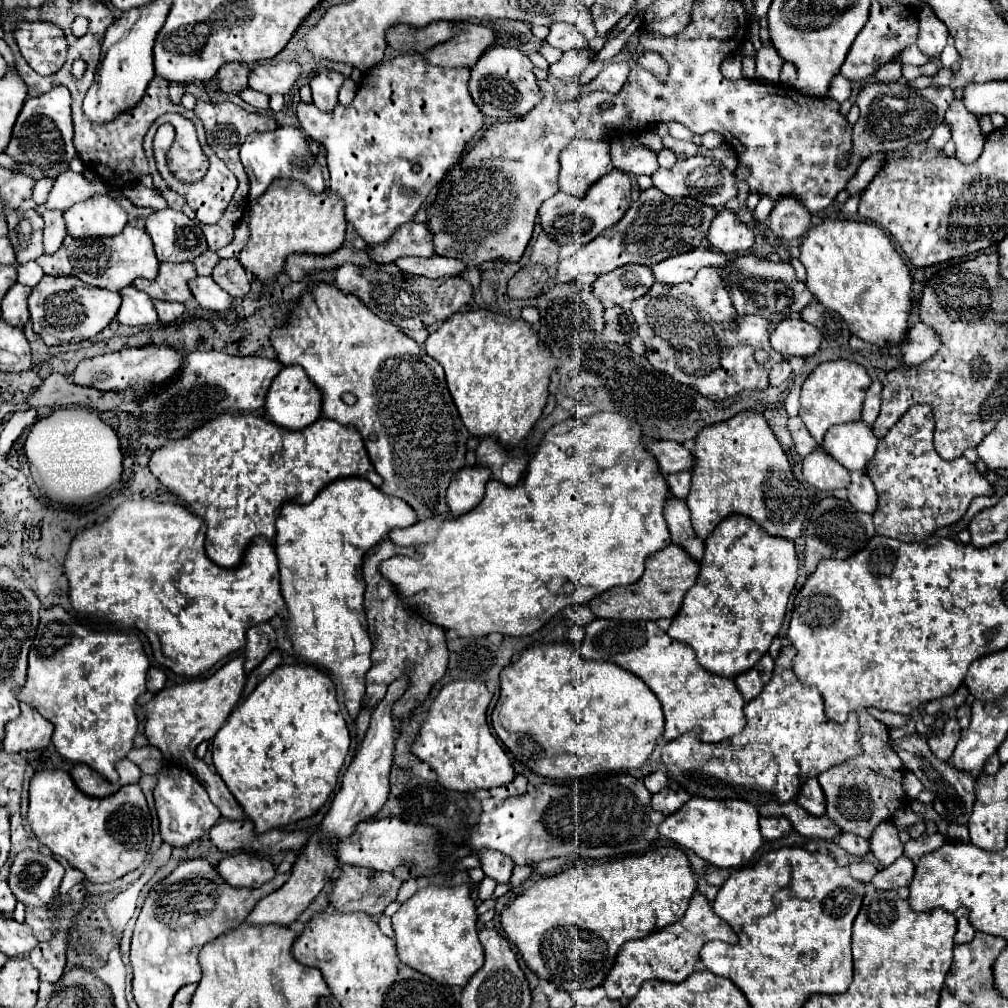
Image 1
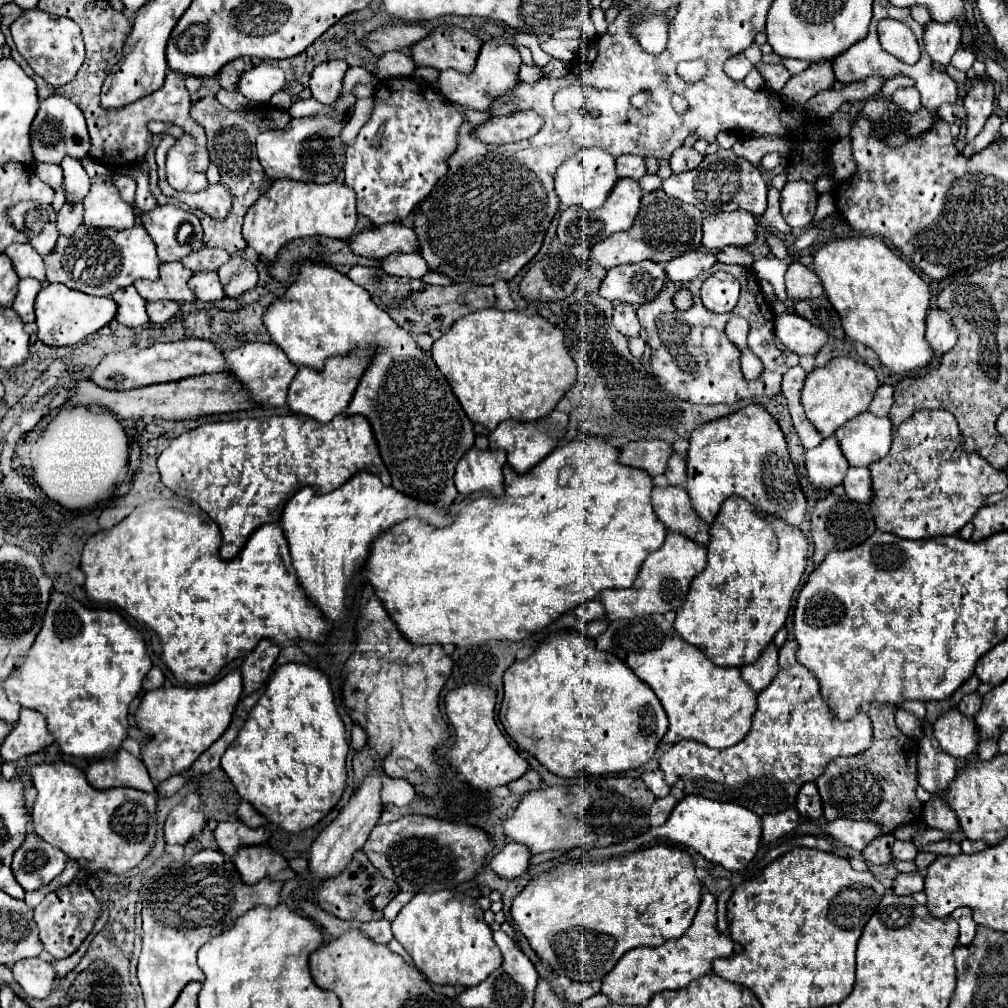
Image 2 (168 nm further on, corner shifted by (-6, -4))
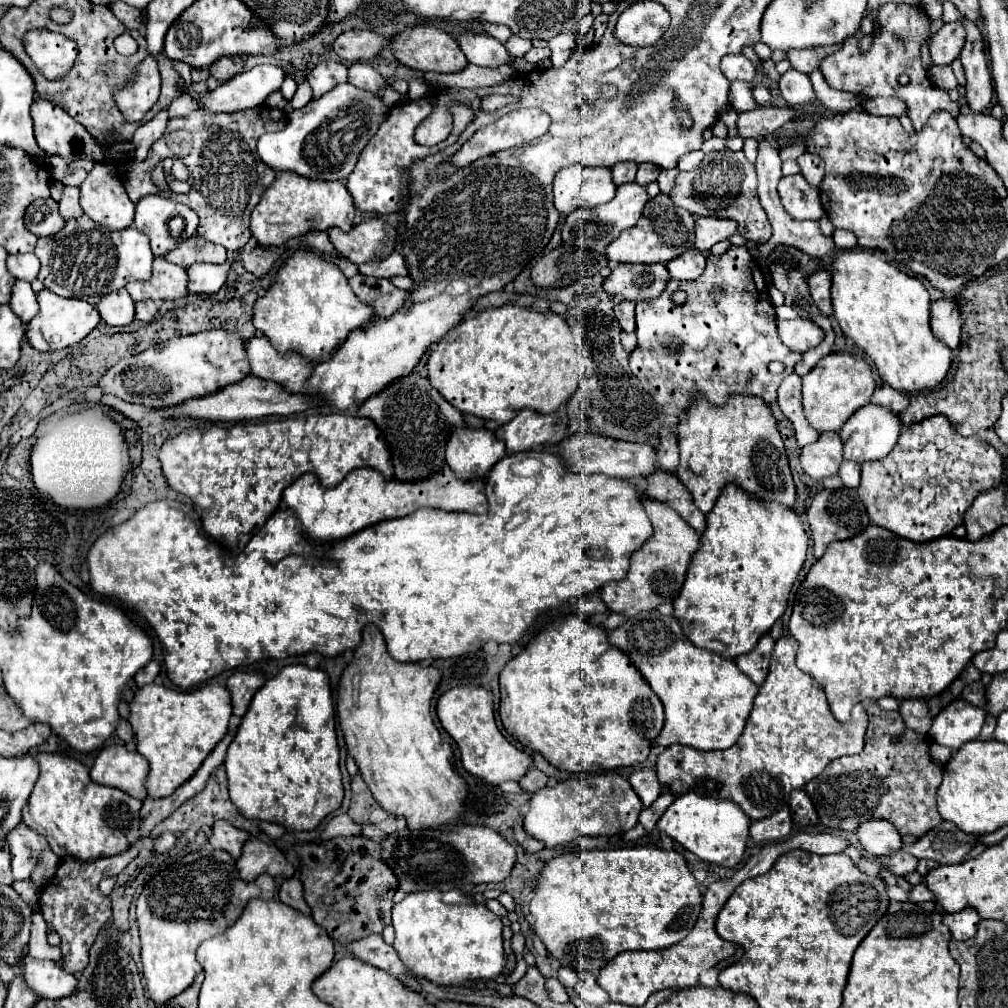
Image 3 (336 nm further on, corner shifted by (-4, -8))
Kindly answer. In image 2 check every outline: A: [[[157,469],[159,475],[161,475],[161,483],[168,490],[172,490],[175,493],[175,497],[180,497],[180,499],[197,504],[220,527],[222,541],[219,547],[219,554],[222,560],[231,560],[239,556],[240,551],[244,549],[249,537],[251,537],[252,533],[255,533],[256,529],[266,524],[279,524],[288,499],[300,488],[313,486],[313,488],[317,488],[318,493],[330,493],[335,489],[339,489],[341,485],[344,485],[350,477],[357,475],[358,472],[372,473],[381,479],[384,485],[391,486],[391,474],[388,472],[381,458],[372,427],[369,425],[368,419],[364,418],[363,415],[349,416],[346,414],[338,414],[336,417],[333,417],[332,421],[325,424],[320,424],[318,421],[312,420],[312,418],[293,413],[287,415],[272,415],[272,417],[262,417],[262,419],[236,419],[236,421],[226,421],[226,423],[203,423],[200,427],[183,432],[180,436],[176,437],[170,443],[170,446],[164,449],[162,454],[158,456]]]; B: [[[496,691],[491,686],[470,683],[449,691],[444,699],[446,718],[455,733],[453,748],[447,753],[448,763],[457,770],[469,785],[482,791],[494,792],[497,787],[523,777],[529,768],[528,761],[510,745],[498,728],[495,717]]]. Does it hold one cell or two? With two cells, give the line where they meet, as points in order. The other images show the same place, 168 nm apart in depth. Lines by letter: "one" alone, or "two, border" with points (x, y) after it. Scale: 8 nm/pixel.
A: one
B: one

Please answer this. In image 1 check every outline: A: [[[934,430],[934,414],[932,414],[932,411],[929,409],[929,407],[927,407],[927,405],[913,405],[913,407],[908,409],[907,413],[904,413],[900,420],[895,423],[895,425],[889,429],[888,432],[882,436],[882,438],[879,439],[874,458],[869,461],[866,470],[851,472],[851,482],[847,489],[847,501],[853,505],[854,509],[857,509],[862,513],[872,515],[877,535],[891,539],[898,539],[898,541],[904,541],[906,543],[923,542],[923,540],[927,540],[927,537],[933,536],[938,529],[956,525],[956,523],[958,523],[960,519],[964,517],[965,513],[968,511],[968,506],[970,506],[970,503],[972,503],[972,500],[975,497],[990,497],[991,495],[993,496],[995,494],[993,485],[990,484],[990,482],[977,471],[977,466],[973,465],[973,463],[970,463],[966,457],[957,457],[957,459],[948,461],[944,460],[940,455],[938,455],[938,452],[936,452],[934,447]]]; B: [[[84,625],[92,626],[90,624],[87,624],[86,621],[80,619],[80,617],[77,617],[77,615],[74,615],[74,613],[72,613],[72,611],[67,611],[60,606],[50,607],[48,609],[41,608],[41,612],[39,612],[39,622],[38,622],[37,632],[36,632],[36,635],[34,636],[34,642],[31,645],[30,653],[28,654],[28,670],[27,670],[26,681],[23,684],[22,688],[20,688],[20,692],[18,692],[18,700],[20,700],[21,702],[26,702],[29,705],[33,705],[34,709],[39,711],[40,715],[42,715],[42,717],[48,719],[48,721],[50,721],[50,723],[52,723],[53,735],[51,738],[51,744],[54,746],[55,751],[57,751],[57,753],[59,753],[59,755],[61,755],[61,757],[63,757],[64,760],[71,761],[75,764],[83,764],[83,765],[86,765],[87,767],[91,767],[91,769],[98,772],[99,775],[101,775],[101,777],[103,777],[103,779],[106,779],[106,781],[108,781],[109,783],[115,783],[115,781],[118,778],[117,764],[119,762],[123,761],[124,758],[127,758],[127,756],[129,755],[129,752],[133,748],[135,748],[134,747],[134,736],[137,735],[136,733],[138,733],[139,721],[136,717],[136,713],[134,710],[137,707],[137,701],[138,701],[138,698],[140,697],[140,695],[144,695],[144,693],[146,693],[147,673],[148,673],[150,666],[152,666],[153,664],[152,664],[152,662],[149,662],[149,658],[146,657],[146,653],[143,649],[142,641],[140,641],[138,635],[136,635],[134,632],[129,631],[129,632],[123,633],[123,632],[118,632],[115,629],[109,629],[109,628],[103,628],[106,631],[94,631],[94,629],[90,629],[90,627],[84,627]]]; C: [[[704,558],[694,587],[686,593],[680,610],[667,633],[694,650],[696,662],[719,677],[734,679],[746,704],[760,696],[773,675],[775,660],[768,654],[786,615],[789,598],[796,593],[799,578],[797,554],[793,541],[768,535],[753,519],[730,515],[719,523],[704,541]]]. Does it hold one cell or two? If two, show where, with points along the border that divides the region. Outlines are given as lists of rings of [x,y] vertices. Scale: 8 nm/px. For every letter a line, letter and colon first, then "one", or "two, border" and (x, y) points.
A: two, border (865, 470), (864, 472), (871, 481), (877, 496), (877, 506), (871, 514)
B: one
C: two, border (767, 653), (746, 672), (739, 673), (733, 678)

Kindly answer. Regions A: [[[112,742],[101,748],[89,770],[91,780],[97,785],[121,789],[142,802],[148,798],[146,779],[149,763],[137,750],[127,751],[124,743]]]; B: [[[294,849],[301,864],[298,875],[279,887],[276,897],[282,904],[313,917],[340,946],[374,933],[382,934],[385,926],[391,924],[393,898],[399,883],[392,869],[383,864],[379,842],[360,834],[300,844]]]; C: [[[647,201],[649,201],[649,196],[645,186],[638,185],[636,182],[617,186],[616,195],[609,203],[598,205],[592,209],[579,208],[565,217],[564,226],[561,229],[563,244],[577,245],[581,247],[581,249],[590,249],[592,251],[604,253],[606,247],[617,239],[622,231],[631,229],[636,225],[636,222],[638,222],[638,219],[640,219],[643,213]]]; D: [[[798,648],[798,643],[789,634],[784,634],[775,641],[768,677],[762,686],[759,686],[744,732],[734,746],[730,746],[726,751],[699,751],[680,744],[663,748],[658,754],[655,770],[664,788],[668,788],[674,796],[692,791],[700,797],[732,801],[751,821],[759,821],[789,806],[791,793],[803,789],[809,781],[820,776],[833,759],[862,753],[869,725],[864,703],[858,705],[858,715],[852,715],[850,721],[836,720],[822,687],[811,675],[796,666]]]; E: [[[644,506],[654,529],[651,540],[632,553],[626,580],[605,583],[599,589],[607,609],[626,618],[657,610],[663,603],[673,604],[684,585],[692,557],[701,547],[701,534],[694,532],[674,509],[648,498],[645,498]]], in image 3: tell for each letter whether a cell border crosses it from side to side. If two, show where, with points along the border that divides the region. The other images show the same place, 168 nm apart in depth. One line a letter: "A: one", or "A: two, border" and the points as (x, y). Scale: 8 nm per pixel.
A: one
B: two, border (298, 875), (302, 884), (302, 896), (311, 910), (311, 915)
C: one
D: one
E: one

